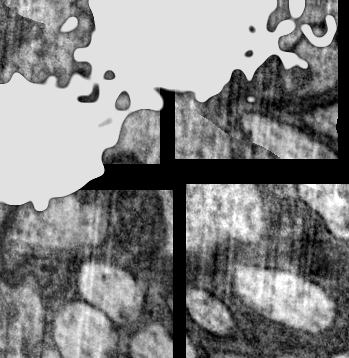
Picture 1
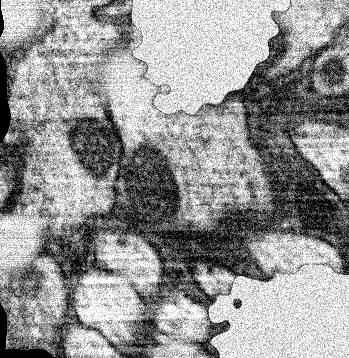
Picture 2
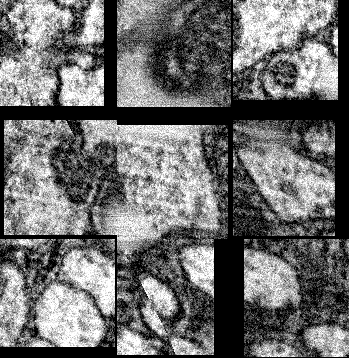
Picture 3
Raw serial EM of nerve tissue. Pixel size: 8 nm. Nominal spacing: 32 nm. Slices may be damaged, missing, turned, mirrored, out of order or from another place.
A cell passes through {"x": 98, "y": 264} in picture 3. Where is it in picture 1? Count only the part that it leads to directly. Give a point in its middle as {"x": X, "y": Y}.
{"x": 104, "y": 283}

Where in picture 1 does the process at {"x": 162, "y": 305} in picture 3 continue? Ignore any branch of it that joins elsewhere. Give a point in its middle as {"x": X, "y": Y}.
{"x": 204, "y": 307}

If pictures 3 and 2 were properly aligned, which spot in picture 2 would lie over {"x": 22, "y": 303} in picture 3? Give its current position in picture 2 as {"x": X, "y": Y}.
{"x": 61, "y": 295}

